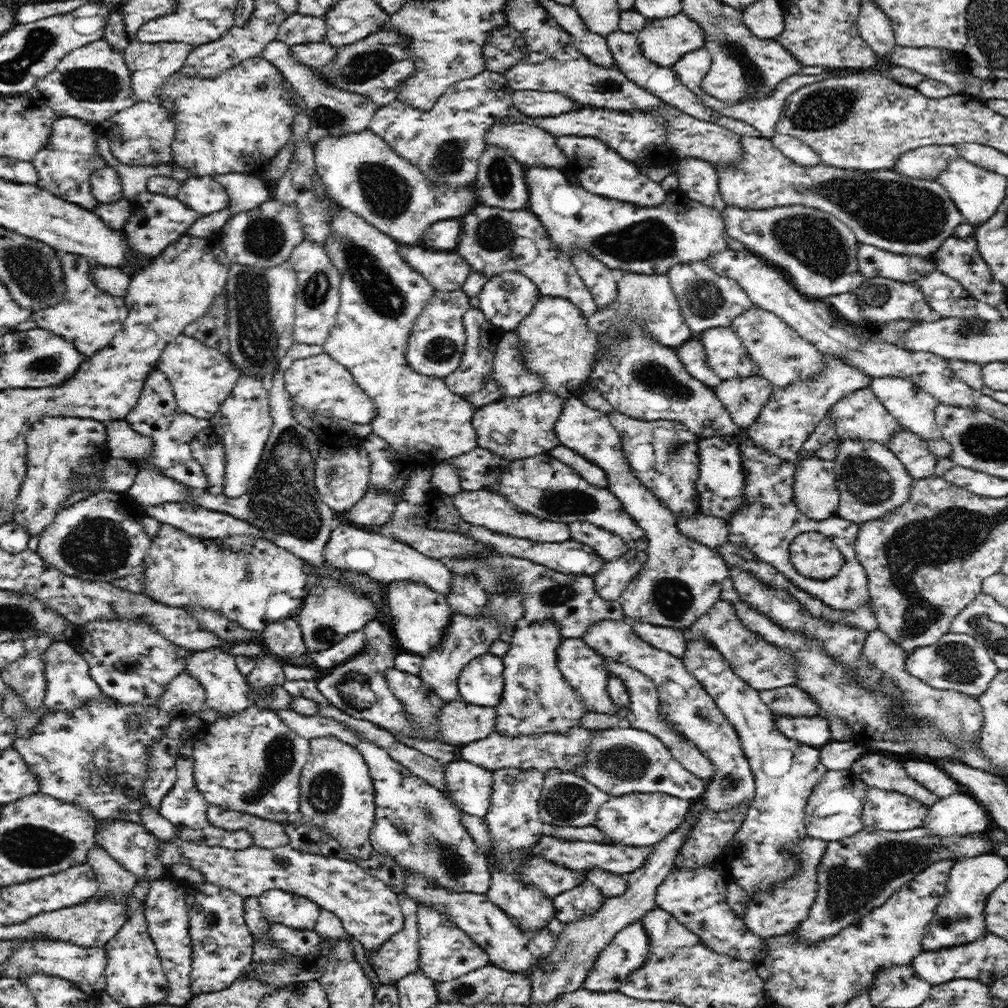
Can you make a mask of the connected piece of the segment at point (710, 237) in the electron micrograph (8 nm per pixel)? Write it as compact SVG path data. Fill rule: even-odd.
M530 168L525 172L528 198L525 208L538 219L547 242L569 262L578 252L585 252L610 270L622 269L651 275L664 275L674 263L707 260L729 249L726 221L720 209L692 200L686 192L668 193L662 203L637 206L620 200L607 199L588 192L578 183L571 184L563 171L555 168Z

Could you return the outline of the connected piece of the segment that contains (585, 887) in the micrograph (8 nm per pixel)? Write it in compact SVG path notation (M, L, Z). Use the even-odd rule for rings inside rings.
M584 880L573 890L568 890L553 899L555 918L562 921L574 920L580 914L597 909L604 896L592 883Z

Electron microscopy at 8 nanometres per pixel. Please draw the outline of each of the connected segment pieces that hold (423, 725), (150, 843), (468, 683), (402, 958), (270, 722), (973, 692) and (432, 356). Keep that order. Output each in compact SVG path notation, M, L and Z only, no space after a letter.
M392 668L386 676L389 689L403 706L403 712L407 716L407 724L411 731L408 736L408 748L412 748L412 742L442 742L444 744L444 735L442 735L442 725L440 725L440 716L442 708L448 704L448 700L438 695L434 689L430 688L419 676L408 674Z
M122 819L102 821L98 823L94 839L139 879L154 879L162 874L157 860L156 837L142 823Z
M491 652L471 660L457 674L459 697L478 706L498 706L506 686L504 668L503 657Z
M399 893L397 895L397 900L402 913L404 913L404 927L400 932L390 936L390 938L385 940L381 945L365 949L365 956L368 958L368 966L370 966L370 970L374 972L374 976L378 978L378 982L381 985L397 984L398 980L402 979L402 976L414 972L414 970L419 967L419 944L417 941L419 937L419 928L417 927L417 914L420 907L405 893Z
M254 702L242 710L222 713L212 724L193 735L191 749L196 786L208 803L281 823L290 813L299 810L300 780L311 746L307 738L286 724L278 711Z
M946 634L937 643L918 648L906 656L904 670L938 690L951 689L979 698L990 688L992 680L1000 674L998 665L984 645L978 644L969 635Z
M464 289L437 291L428 308L418 316L410 342L407 357L410 365L424 376L446 379L458 371L466 351L463 316L469 306L469 296Z

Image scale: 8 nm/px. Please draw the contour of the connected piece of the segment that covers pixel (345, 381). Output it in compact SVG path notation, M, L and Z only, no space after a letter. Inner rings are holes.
M325 351L315 356L294 360L292 366L285 371L285 386L292 400L306 405L309 410L318 410L327 416L367 424L372 423L379 414L378 405L357 384L350 370L339 364L330 353Z

